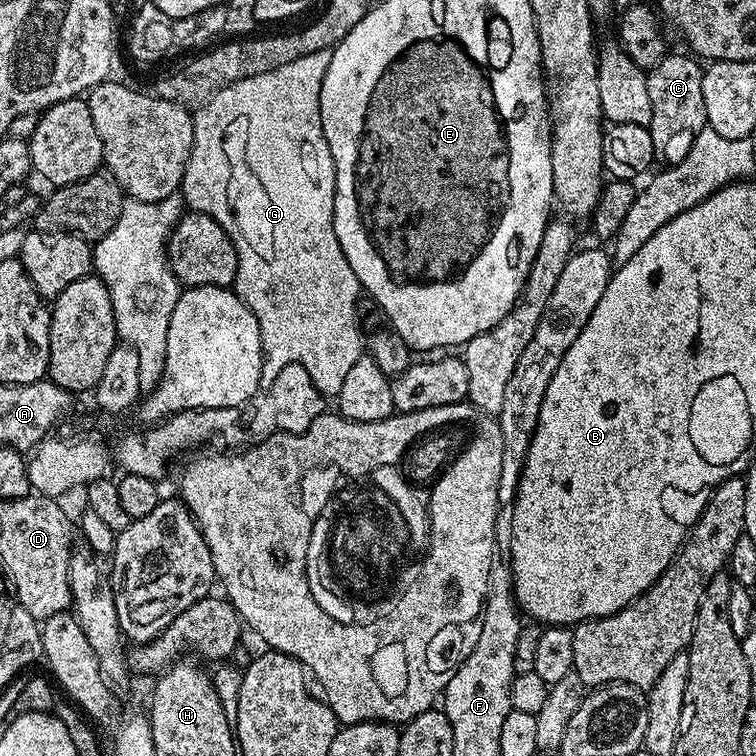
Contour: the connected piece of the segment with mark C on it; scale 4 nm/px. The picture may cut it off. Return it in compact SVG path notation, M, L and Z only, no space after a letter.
M665 54L648 72L650 90L650 138L654 138L654 150L665 165L677 164L690 154L694 138L706 127L706 102L702 98L704 68L699 59Z

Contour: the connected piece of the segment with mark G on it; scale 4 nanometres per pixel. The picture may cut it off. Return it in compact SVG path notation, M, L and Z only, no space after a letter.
M318 50L318 51L317 51L317 52L315 52L315 53L314 53L314 54L306 54L306 58L294 58L294 62L286 62L286 66L278 66L278 67L277 67L277 68L275 68L275 69L274 69L274 70L266 70L266 71L265 71L265 72L263 72L263 73L262 73L262 74L254 74L254 75L253 75L253 76L251 76L251 77L250 77L250 78L242 78L242 79L241 79L241 80L239 80L239 81L238 81L238 82L234 82L234 83L233 83L233 84L231 84L231 85L230 85L230 86L226 86L226 87L225 87L225 88L223 88L223 89L222 89L222 90L221 90L221 92L216 92L216 93L215 93L215 94L214 94L214 95L212 95L212 97L210 97L210 98L209 98L209 99L208 99L208 101L207 101L207 102L206 102L206 103L204 103L204 104L202 104L202 105L199 105L199 107L197 107L197 108L196 108L196 109L195 109L195 112L194 112L194 115L193 115L193 118L192 118L192 125L193 125L193 126L194 126L194 142L193 142L193 143L192 143L192 153L191 153L191 154L190 154L190 158L189 158L189 159L188 159L188 165L187 165L187 166L186 166L186 170L185 170L185 171L184 171L184 183L183 183L183 185L182 185L182 195L183 195L183 197L184 197L184 203L185 203L185 205L187 205L187 207L188 207L188 208L189 208L189 209L191 209L191 211L194 211L194 212L201 212L201 213L202 213L202 214L206 214L206 215L207 215L207 216L209 216L209 217L210 217L210 218L214 218L214 222L218 222L218 223L219 223L219 224L220 224L220 225L221 225L221 226L222 226L222 230L226 230L226 234L230 234L230 242L234 242L234 250L235 250L235 251L236 251L236 253L237 253L237 254L238 254L238 274L237 274L237 275L236 275L236 283L235 283L235 285L234 285L234 290L235 290L235 291L236 291L236 293L237 293L237 294L238 294L238 298L242 298L242 302L246 302L246 306L247 306L247 307L248 307L248 308L249 308L249 310L251 310L251 311L252 311L252 313L253 313L253 314L254 314L254 318L258 318L258 326L259 326L259 327L260 327L260 333L261 333L261 334L262 334L262 354L263 354L263 355L264 355L264 361L263 361L263 362L262 362L262 381L264 381L264 382L270 382L270 381L272 381L272 380L273 380L273 379L274 379L274 378L278 378L278 374L279 374L279 373L280 373L280 371L282 371L282 369L284 369L284 368L285 368L285 367L286 367L286 366L290 366L290 365L291 365L291 364L301 364L301 365L302 365L302 367L303 367L303 368L304 368L304 369L305 369L305 370L306 370L306 374L310 374L310 378L311 378L311 379L312 379L312 381L313 381L313 382L314 382L314 386L318 386L318 390L319 390L319 391L320 391L320 392L321 392L321 393L322 393L322 394L323 394L323 396L324 396L324 397L326 397L326 398L336 398L336 397L339 397L339 394L340 394L340 391L341 391L341 390L342 390L342 381L344 381L344 380L345 380L345 378L346 378L346 373L347 373L347 372L349 372L349 370L351 370L351 369L352 369L352 368L353 368L353 366L354 366L354 362L358 362L358 358L359 358L359 357L360 357L360 355L362 355L362 353L363 353L363 352L364 352L364 351L365 351L365 348L366 348L366 344L365 344L365 341L364 341L364 340L363 340L363 339L362 339L362 328L361 328L361 325L360 325L360 324L359 324L359 323L358 323L358 318L357 318L357 322L356 322L356 303L358 303L358 302L359 302L359 300L360 300L360 296L361 296L361 297L362 297L362 289L361 289L361 286L360 286L360 283L359 283L359 282L358 282L358 278L357 278L357 277L356 277L356 275L355 275L355 274L354 274L354 270L350 270L350 262L346 262L346 254L342 254L342 246L340 246L340 245L339 245L339 244L338 244L338 234L334 234L334 194L335 194L335 193L336 193L336 171L335 171L335 170L334 170L334 158L333 158L333 157L332 157L332 155L331 155L331 154L330 154L330 146L329 146L329 145L328 145L328 143L327 143L327 142L326 142L326 138L325 138L325 137L324 137L324 135L323 135L323 134L322 134L322 118L321 118L321 117L320 117L320 91L321 91L321 90L322 90L322 78L326 78L326 70L327 70L327 69L328 69L328 68L329 68L329 66L330 66L330 58L331 58L331 57L332 57L332 54L331 54L331 51L329 51L329 50Z

